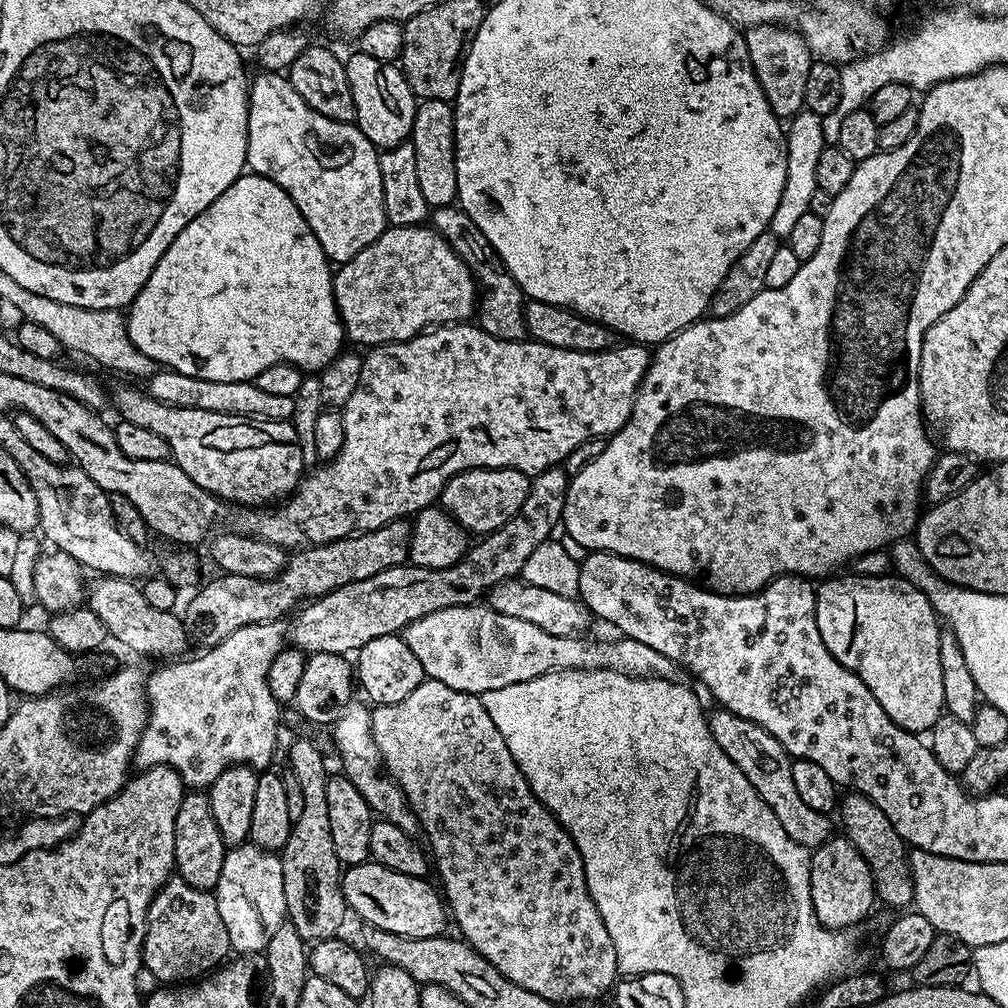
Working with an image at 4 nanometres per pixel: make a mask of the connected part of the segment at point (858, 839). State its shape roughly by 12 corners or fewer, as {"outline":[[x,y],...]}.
{"outline":[[861,792],[838,804],[843,835],[872,871],[877,901],[904,910],[903,838]]}

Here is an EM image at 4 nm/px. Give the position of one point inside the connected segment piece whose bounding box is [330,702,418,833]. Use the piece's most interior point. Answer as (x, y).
(360, 757)

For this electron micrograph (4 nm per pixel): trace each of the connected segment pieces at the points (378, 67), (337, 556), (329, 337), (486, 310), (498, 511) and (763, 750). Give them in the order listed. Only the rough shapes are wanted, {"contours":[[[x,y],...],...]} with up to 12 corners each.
{"contours":[[[395,63],[344,69],[356,127],[380,150],[412,134],[418,97]],[[412,525],[301,547],[216,577],[182,612],[205,649],[408,560]],[[242,174],[126,312],[165,369],[318,374],[346,348],[294,198]],[[459,206],[430,224],[478,281],[478,326],[525,339],[524,291]],[[471,468],[440,491],[465,532],[498,530],[522,506],[530,477]],[[723,710],[714,742],[782,830],[809,850],[834,832],[794,790],[793,757],[762,726]]]}

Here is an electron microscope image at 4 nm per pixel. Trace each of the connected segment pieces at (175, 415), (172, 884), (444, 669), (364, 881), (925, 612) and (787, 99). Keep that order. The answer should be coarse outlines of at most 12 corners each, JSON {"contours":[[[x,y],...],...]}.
{"contours":[[[120,384],[120,420],[232,506],[268,506],[306,472],[286,420],[158,402]],[[170,878],[148,907],[143,967],[195,982],[232,952],[212,892]],[[484,602],[402,638],[427,679],[472,696],[564,669],[671,680],[637,640],[583,640]],[[371,862],[343,873],[344,903],[406,938],[445,931],[423,876]],[[895,574],[816,588],[826,650],[899,728],[945,711],[942,628]],[[795,28],[744,32],[754,74],[781,118],[804,108],[814,57]]]}

